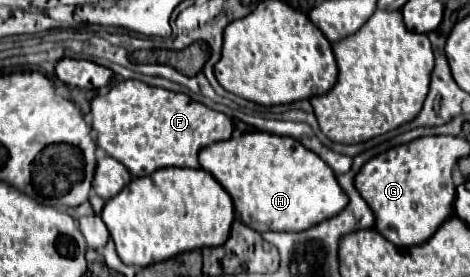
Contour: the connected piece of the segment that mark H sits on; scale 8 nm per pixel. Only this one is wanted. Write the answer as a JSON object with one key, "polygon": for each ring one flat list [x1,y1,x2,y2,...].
{"polygon":[[248,132,236,138,230,138,228,142,216,142,212,146,206,146,200,152,200,166,210,172,224,188,230,192,234,200,234,208,246,226,252,230,262,232,302,232,306,228,312,228,328,218,338,216,348,206,348,196,336,182,334,172,322,158,318,158,314,152,306,150,298,140,288,136,274,136,268,132]]}

